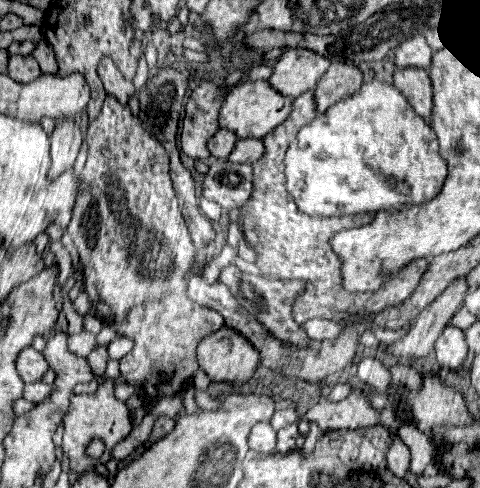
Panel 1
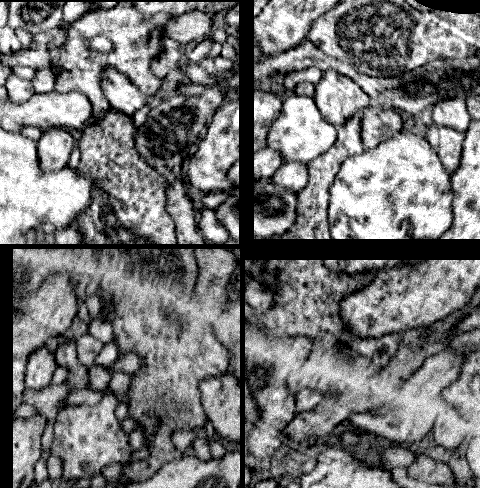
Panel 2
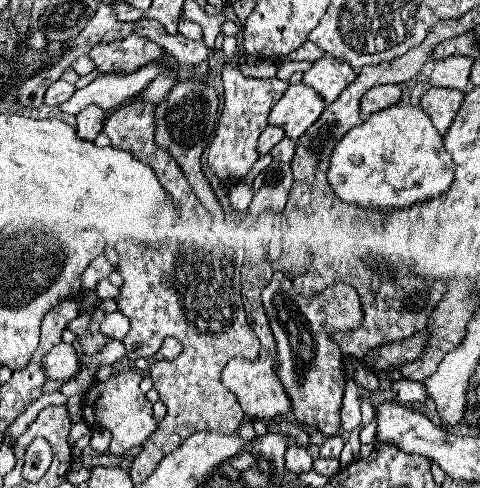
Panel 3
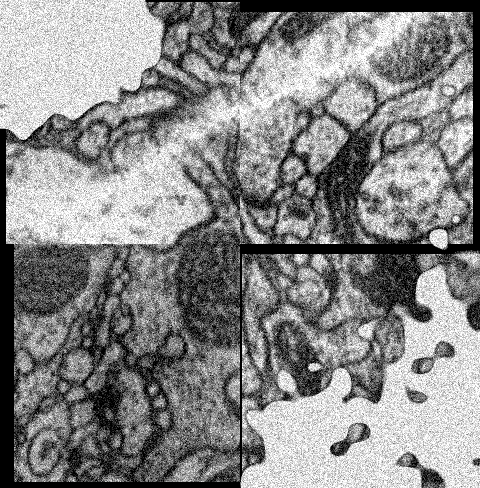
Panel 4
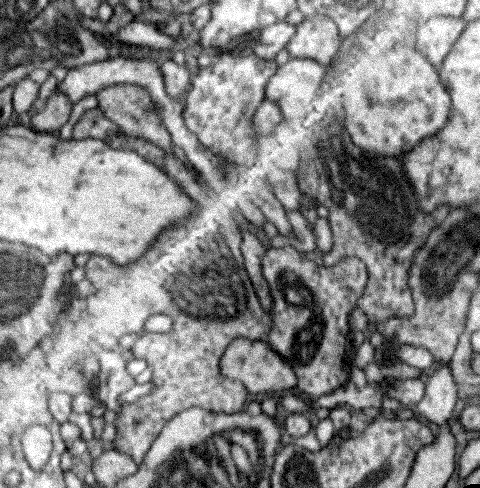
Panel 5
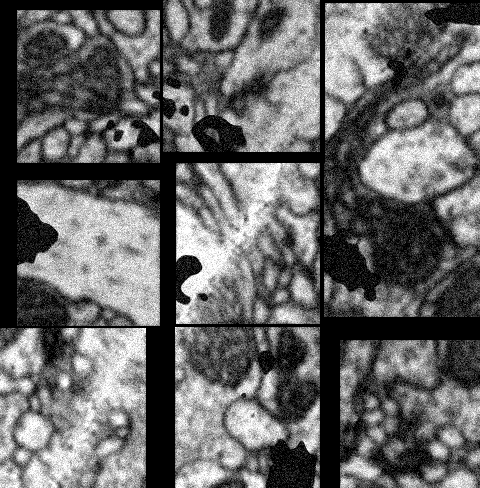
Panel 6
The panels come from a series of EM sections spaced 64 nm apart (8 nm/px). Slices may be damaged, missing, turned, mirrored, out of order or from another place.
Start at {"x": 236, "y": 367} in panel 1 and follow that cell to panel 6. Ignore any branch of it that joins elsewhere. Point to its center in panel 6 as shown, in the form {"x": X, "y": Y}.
{"x": 247, "y": 421}

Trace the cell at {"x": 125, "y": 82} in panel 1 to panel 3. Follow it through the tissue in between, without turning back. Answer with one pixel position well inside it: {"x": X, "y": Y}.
{"x": 128, "y": 53}

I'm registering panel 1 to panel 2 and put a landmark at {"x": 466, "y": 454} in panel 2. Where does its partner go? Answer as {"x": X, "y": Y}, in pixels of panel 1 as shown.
{"x": 470, "y": 381}

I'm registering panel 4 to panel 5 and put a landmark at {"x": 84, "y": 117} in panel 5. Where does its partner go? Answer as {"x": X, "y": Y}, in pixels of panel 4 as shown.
{"x": 123, "y": 141}

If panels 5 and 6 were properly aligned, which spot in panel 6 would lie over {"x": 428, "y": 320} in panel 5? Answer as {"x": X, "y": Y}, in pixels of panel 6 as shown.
{"x": 458, "y": 390}

